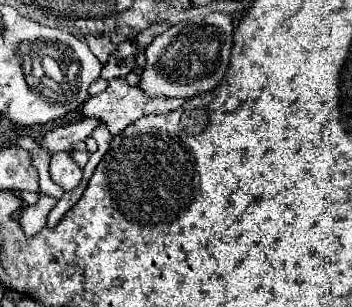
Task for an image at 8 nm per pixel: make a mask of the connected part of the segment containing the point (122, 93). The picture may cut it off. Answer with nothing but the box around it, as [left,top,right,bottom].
[83,78,185,136]

